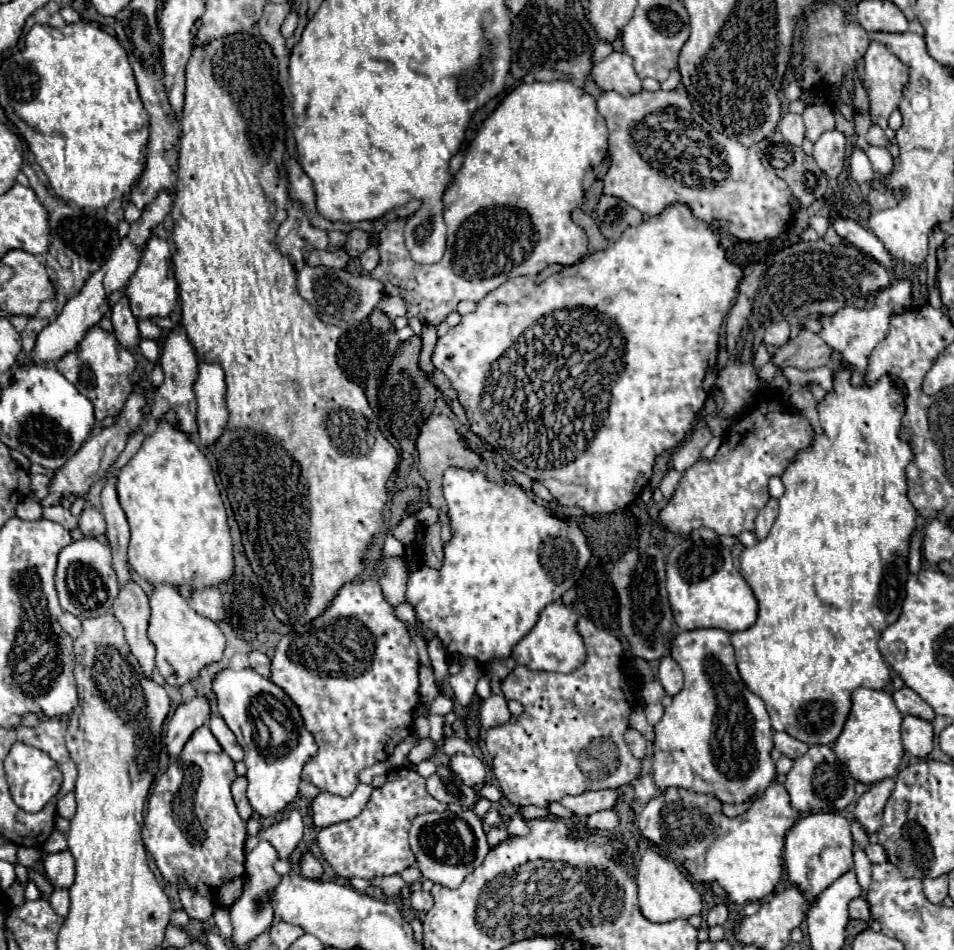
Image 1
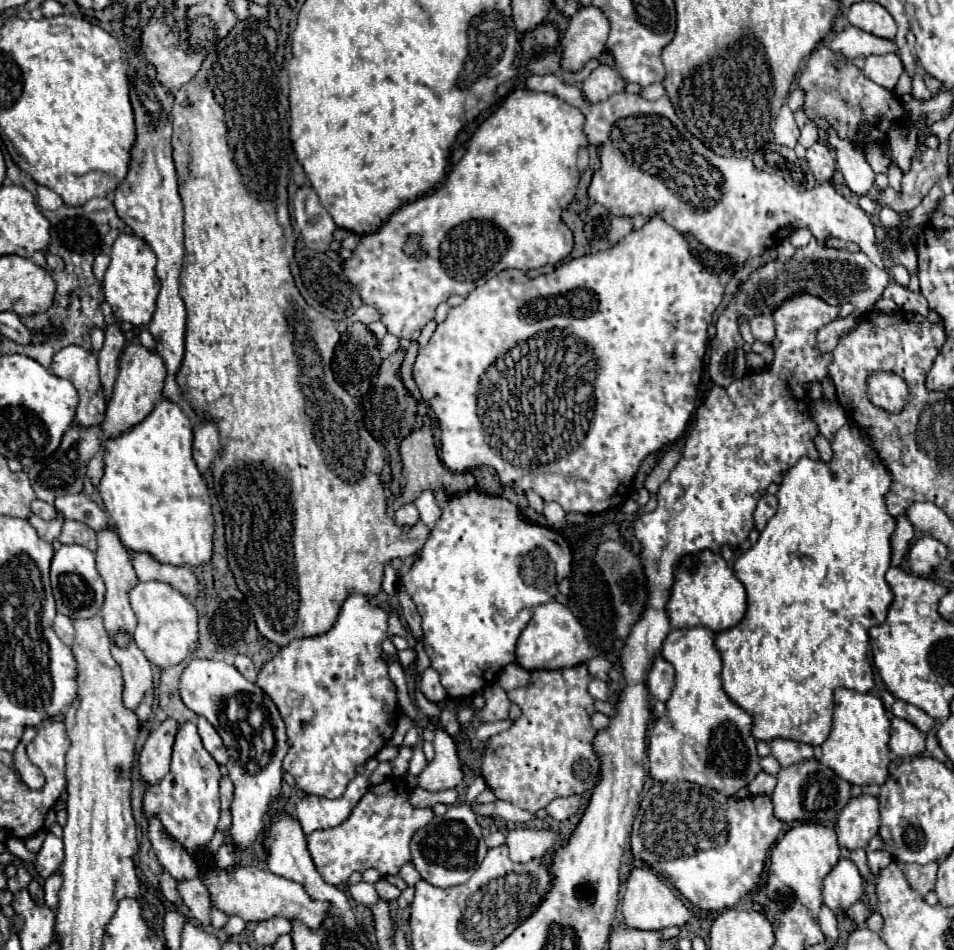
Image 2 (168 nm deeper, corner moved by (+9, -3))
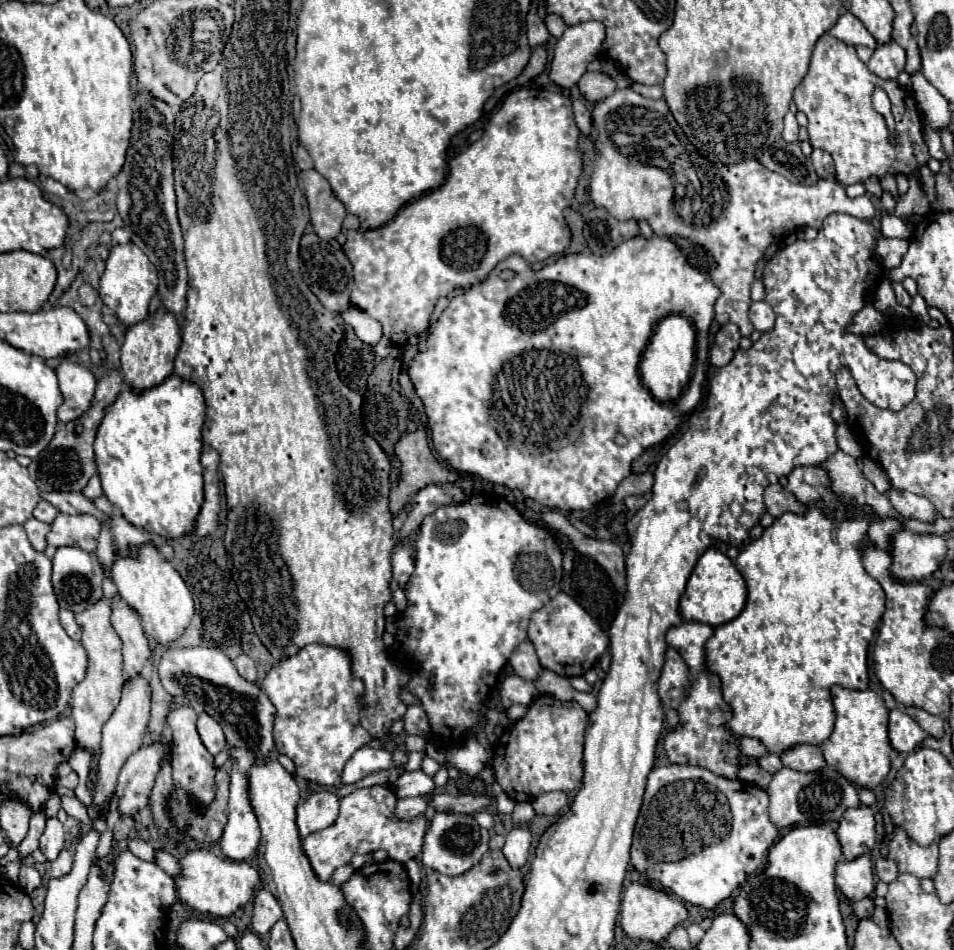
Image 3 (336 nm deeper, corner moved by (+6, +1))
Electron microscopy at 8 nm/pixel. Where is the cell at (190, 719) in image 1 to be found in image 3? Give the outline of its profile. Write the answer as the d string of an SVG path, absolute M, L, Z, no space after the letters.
M156 742L150 746L142 746L134 756L126 760L116 786L118 812L122 816L134 816L148 806L156 774L166 756L168 748Z

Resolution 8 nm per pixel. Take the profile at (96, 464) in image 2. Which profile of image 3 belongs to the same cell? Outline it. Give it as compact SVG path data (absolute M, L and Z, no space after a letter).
M92 476L92 478L90 478L90 482L88 482L86 488L82 490L82 494L84 494L88 500L96 500L96 498L102 496L102 488L100 488L98 476Z

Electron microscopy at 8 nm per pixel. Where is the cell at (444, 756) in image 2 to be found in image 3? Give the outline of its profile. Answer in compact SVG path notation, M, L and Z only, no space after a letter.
M422 770L416 772L404 772L394 782L394 794L398 798L410 798L410 796L424 796L434 792L434 780L426 776Z

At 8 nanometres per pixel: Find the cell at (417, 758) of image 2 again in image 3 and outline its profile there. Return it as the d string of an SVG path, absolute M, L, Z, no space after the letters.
M360 748L346 762L346 766L340 774L340 782L342 784L354 784L368 774L378 772L378 770L386 770L386 768L392 768L390 752L374 750L374 748Z

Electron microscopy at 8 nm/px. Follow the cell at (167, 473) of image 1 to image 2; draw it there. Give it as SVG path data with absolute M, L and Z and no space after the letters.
M161 400L153 412L133 426L127 434L105 442L105 474L99 484L105 510L115 524L121 544L131 552L147 552L157 562L171 566L201 566L213 556L213 514L207 484L191 456L193 430L191 420L183 414L181 406Z

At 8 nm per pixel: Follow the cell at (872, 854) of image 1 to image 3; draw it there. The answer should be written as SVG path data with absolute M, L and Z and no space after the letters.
M878 858L876 860L876 876L878 876L878 880L890 884L898 876L898 866L890 858Z

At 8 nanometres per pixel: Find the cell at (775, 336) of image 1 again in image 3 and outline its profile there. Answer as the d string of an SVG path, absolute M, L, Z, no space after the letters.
M752 302L750 304L750 322L754 324L756 330L768 332L774 326L774 310L768 302Z

